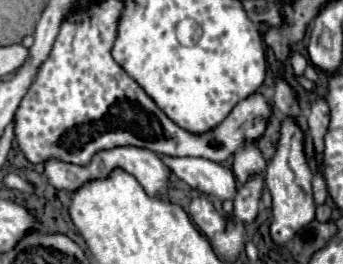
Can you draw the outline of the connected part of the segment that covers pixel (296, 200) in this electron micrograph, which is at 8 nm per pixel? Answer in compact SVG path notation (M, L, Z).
M292 116L282 118L276 154L272 156L266 168L266 186L272 194L270 234L276 244L284 246L300 228L310 224L316 214L316 204L312 198L312 170L308 166L308 158L304 152L304 130Z

